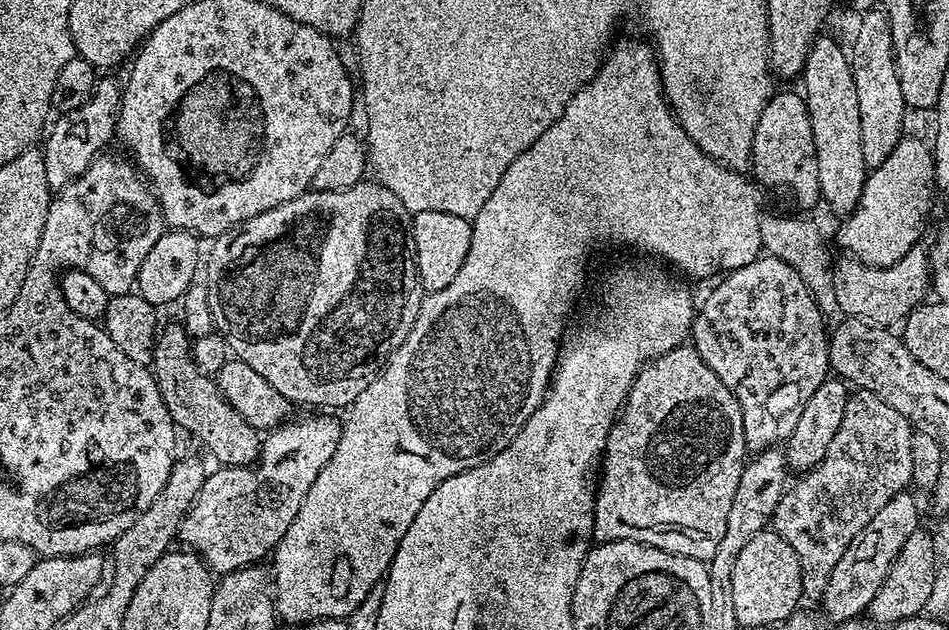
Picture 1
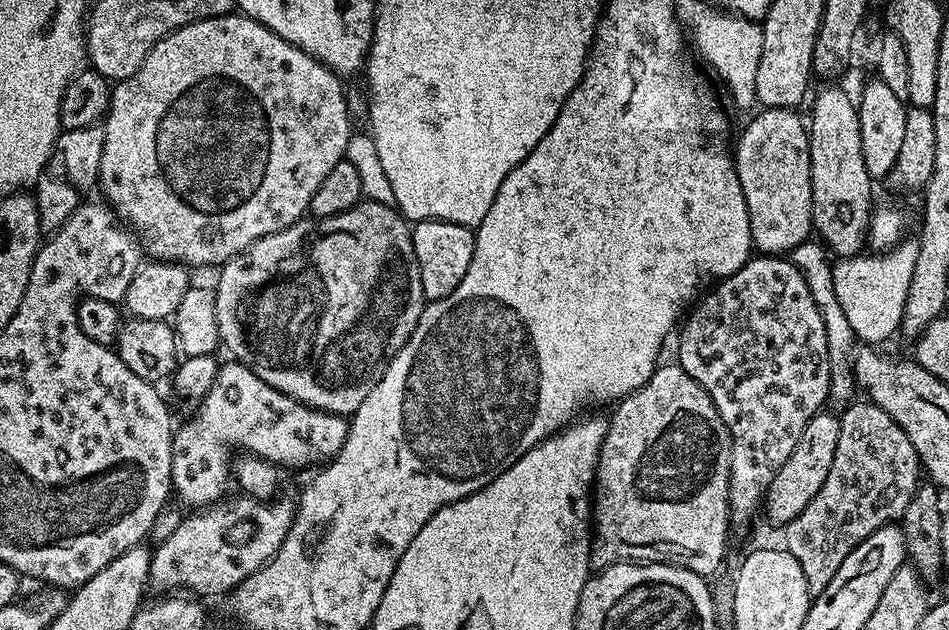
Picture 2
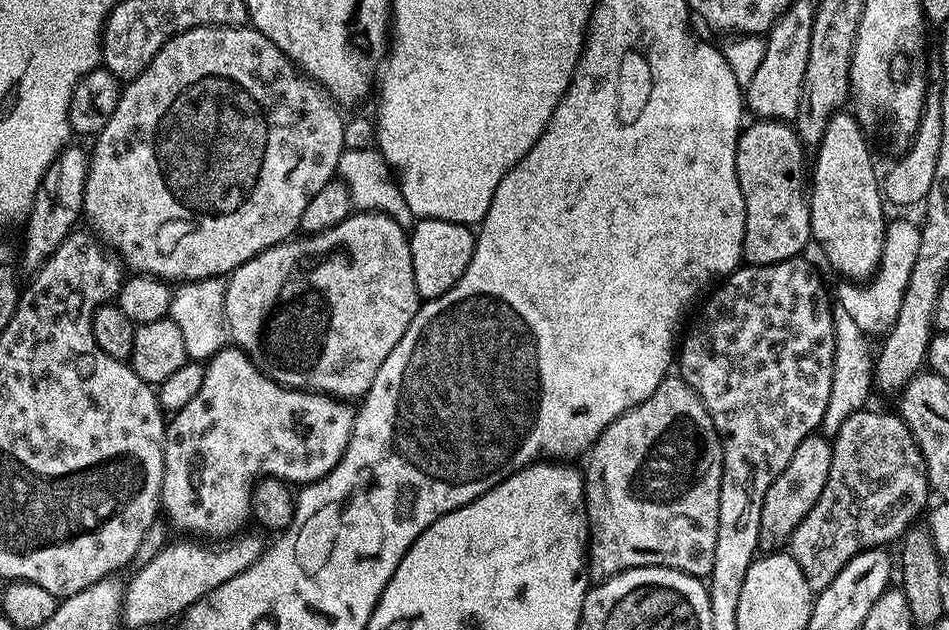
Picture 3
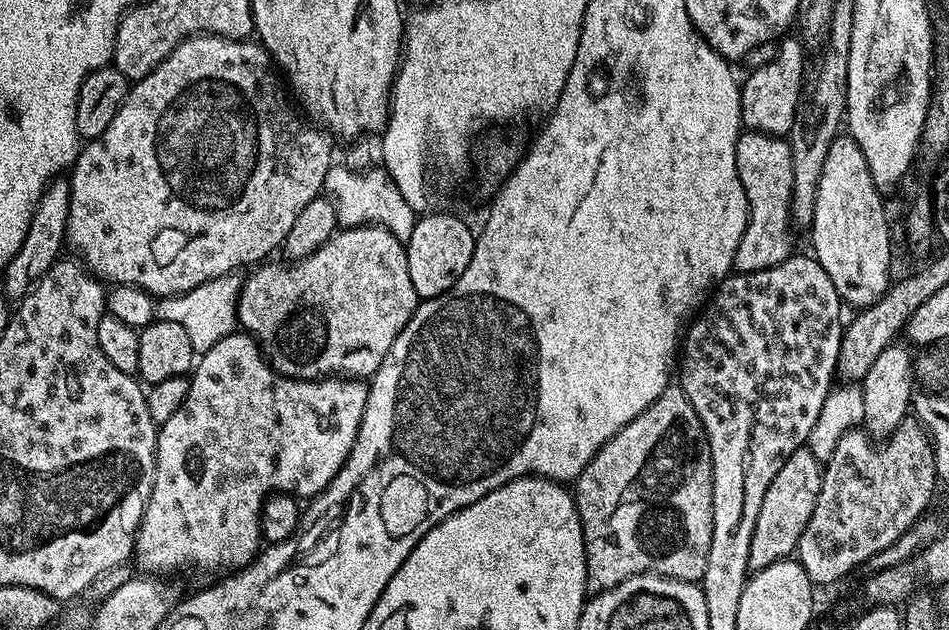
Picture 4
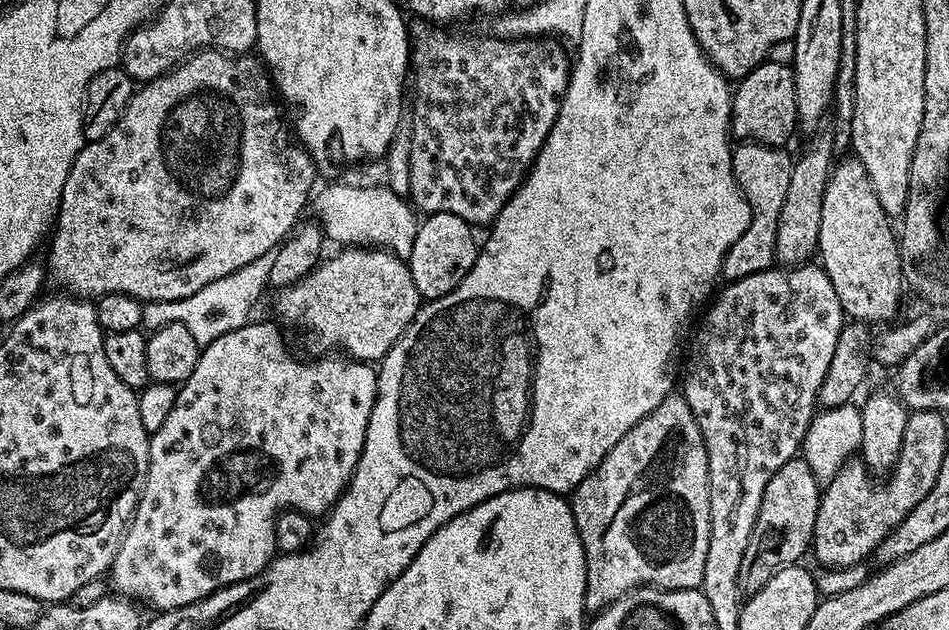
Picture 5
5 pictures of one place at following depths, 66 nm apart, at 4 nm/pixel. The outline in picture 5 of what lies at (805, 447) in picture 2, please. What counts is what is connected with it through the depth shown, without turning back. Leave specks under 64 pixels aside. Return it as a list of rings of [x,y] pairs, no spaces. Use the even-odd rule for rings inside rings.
[[[793,458],[766,482],[766,494],[762,494],[762,506],[758,510],[758,518],[754,522],[754,530],[750,534],[750,542],[746,542],[746,554],[742,554],[740,570],[740,591],[745,597],[753,596],[770,580],[772,575],[783,568],[793,567],[809,551],[814,534],[814,522],[820,505],[822,484],[816,479],[814,471],[803,458]]]

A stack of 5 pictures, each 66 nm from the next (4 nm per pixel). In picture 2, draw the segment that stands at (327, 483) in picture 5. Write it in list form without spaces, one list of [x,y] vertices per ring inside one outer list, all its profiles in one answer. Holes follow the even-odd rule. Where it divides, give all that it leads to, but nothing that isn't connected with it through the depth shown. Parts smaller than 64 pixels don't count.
[[[239,362],[221,363],[214,378],[214,386],[210,386],[197,408],[200,409],[172,433],[172,487],[175,495],[180,495],[192,510],[203,510],[217,500],[225,499],[229,491],[228,480],[230,484],[228,455],[232,448],[244,448],[240,450],[287,470],[327,461],[339,452],[348,437],[349,421],[345,417],[338,416],[335,412],[320,412],[309,404],[303,404],[274,390],[274,386],[262,382],[262,378],[254,374],[254,370]]]

